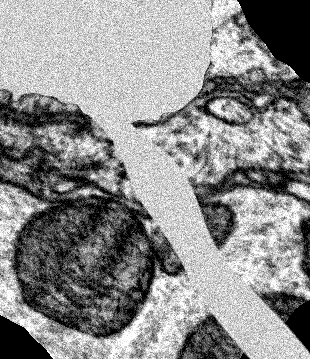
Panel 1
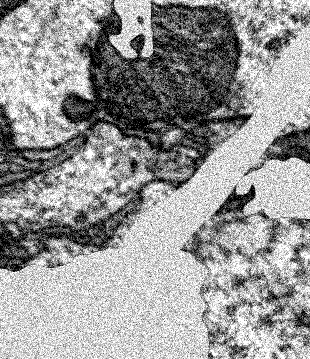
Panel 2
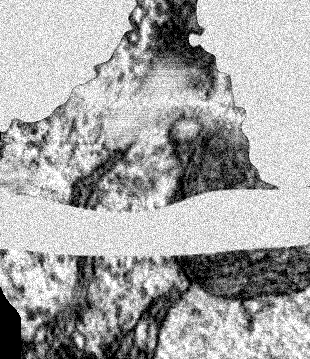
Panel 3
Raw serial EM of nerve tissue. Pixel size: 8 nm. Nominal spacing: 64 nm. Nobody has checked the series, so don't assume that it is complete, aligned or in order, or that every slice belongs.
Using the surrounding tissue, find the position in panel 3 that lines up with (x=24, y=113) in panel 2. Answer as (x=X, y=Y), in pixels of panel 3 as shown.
(x=184, y=357)

